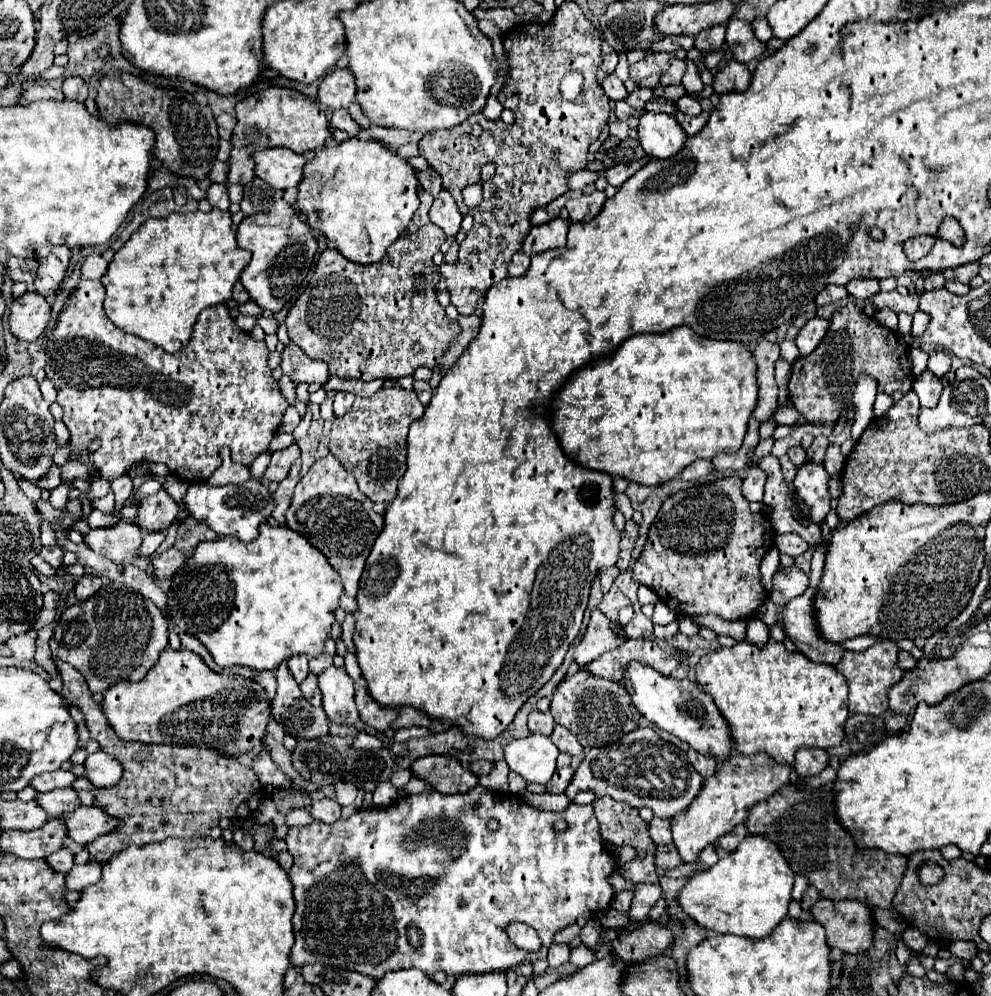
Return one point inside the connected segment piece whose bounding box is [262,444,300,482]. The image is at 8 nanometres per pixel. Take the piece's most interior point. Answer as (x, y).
(281, 461)

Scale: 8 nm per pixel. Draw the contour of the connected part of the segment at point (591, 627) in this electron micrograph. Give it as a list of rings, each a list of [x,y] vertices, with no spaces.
[[[592,610],[592,618],[586,628],[586,634],[574,650],[574,662],[580,668],[584,668],[588,662],[596,660],[596,656],[616,650],[624,640],[626,636],[622,626],[610,622],[600,610]]]

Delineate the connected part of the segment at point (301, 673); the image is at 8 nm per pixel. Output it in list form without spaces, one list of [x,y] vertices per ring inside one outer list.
[[[292,656],[288,660],[288,668],[290,668],[294,680],[300,684],[308,676],[308,672],[310,672],[308,670],[308,656]]]

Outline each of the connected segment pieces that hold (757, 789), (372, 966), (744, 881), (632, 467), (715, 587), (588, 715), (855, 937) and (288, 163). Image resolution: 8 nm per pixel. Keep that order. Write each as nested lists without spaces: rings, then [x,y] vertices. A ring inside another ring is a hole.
[[[764,752],[752,756],[734,754],[728,760],[724,760],[716,770],[716,774],[704,780],[702,790],[692,800],[692,804],[670,820],[672,842],[682,862],[694,862],[706,846],[714,844],[722,834],[728,834],[736,824],[742,824],[752,804],[768,800],[768,796],[772,796],[772,792],[776,792],[780,786],[790,784],[788,776],[790,766],[774,762]]]
[[[476,786],[468,794],[442,794],[436,792],[434,788],[426,788],[422,794],[416,796],[404,796],[390,804],[388,808],[372,808],[372,810],[358,810],[348,818],[340,818],[334,824],[320,824],[312,822],[308,826],[298,826],[290,828],[288,836],[288,852],[294,860],[290,868],[290,880],[294,886],[294,900],[296,900],[296,912],[294,912],[294,946],[290,952],[290,964],[292,966],[304,966],[312,962],[328,964],[328,966],[338,966],[344,970],[360,972],[366,976],[372,976],[380,980],[388,970],[402,970],[402,968],[418,968],[426,976],[432,976],[434,972],[442,970],[446,974],[462,976],[462,974],[486,974],[486,972],[506,972],[518,964],[536,962],[540,958],[546,958],[548,946],[552,944],[552,938],[558,930],[570,926],[576,922],[580,914],[598,914],[606,906],[610,906],[610,900],[614,896],[612,886],[608,884],[608,876],[616,872],[616,860],[604,850],[602,836],[598,832],[598,820],[592,812],[590,806],[578,806],[570,804],[562,812],[546,812],[538,810],[530,804],[524,802],[522,796],[498,796],[484,786]],[[556,818],[568,822],[568,830],[564,832],[554,832],[552,824]],[[488,820],[498,820],[500,828],[490,830],[486,824]],[[510,922],[524,922],[532,926],[540,940],[544,942],[544,948],[538,952],[526,952],[518,946],[514,946],[506,934],[506,926]]]
[[[746,836],[738,850],[712,868],[696,872],[678,892],[676,902],[698,926],[746,938],[766,938],[788,914],[794,872],[782,852],[762,836]]]
[[[680,326],[664,334],[636,334],[606,358],[600,356],[580,372],[572,372],[554,396],[552,430],[572,462],[636,484],[656,486],[672,480],[698,458],[736,452],[756,400],[756,362],[740,342],[702,338],[688,326]]]
[[[728,476],[710,480],[704,484],[696,484],[688,490],[680,490],[670,494],[660,512],[656,514],[648,540],[642,548],[640,558],[634,562],[634,580],[638,584],[650,586],[662,602],[678,616],[696,616],[696,614],[718,614],[724,620],[744,620],[752,618],[756,610],[766,602],[768,594],[760,584],[760,560],[774,544],[774,528],[770,518],[760,512],[752,514],[748,508],[748,500],[742,496],[742,480],[740,476]]]
[[[578,670],[574,676],[566,676],[558,684],[550,704],[550,712],[554,720],[560,726],[568,728],[586,750],[604,744],[614,744],[624,734],[638,728],[638,718],[640,718],[628,692],[618,682],[596,678],[586,670]]]
[[[820,900],[810,908],[812,920],[820,922],[826,930],[826,942],[830,948],[840,948],[844,954],[858,954],[868,950],[872,944],[872,934],[874,934],[874,922],[872,922],[872,912],[870,906],[864,902],[856,900],[842,900],[842,902],[832,902],[832,900]]]
[[[266,148],[254,154],[256,176],[276,190],[294,188],[302,180],[306,158],[288,148]]]

